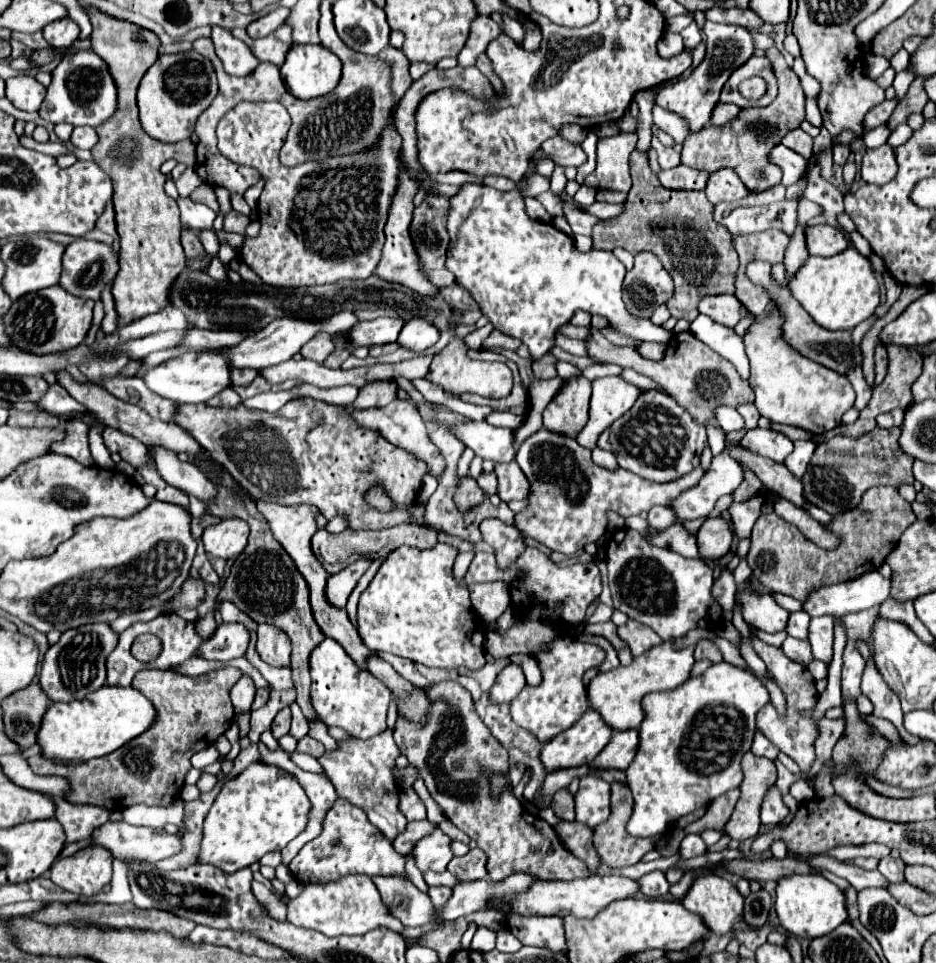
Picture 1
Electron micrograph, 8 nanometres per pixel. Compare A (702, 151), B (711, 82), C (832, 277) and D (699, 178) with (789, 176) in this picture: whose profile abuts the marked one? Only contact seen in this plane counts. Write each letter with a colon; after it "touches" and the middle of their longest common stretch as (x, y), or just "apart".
A: touches (775, 163)
B: apart
C: apart
D: apart

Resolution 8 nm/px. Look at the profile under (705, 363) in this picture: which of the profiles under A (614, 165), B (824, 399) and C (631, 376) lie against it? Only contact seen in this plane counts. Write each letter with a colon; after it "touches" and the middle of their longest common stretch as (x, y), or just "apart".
A: apart
B: touches (752, 391)
C: touches (645, 376)

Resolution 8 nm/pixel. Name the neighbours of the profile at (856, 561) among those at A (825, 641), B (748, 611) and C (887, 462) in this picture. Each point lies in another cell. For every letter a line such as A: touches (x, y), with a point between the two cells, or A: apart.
A: apart
B: touches (758, 583)
C: touches (862, 496)

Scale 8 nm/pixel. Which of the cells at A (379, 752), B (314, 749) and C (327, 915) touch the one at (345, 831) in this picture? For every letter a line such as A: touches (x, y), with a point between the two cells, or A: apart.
A: touches (367, 818)
B: apart
C: touches (338, 878)

